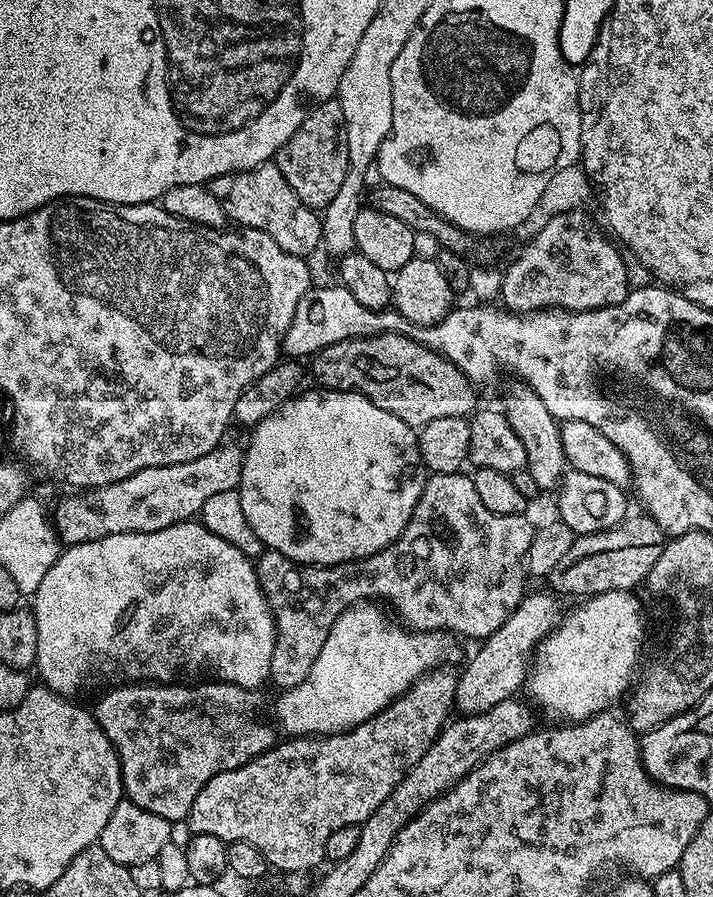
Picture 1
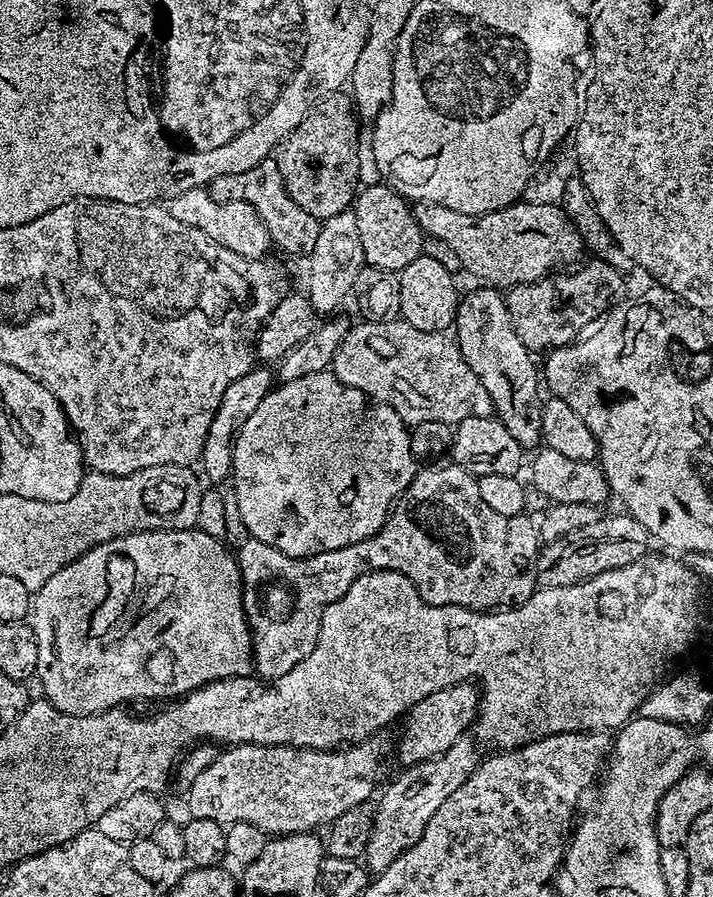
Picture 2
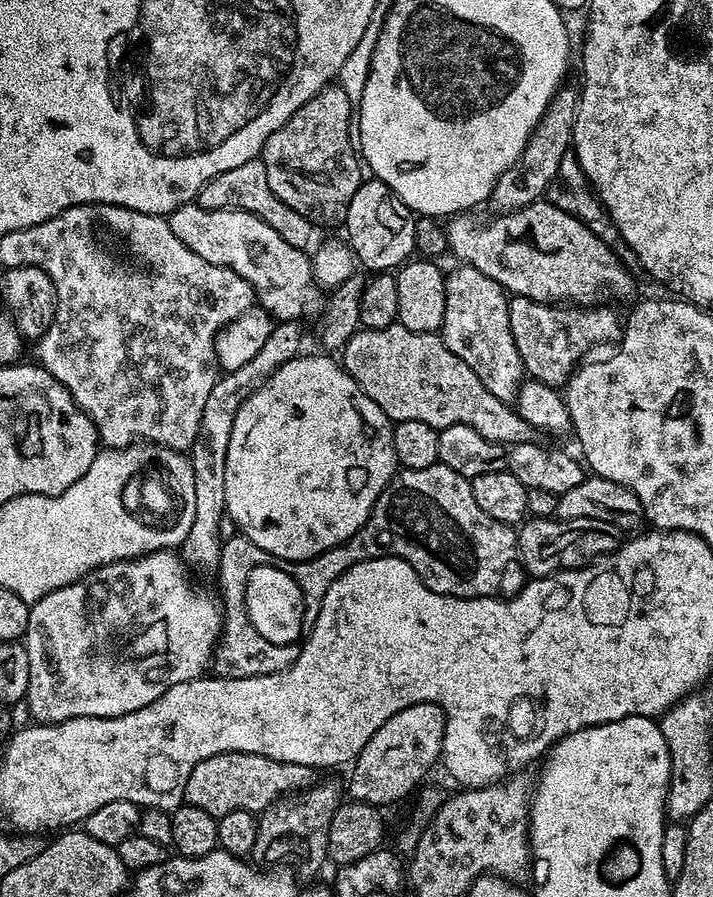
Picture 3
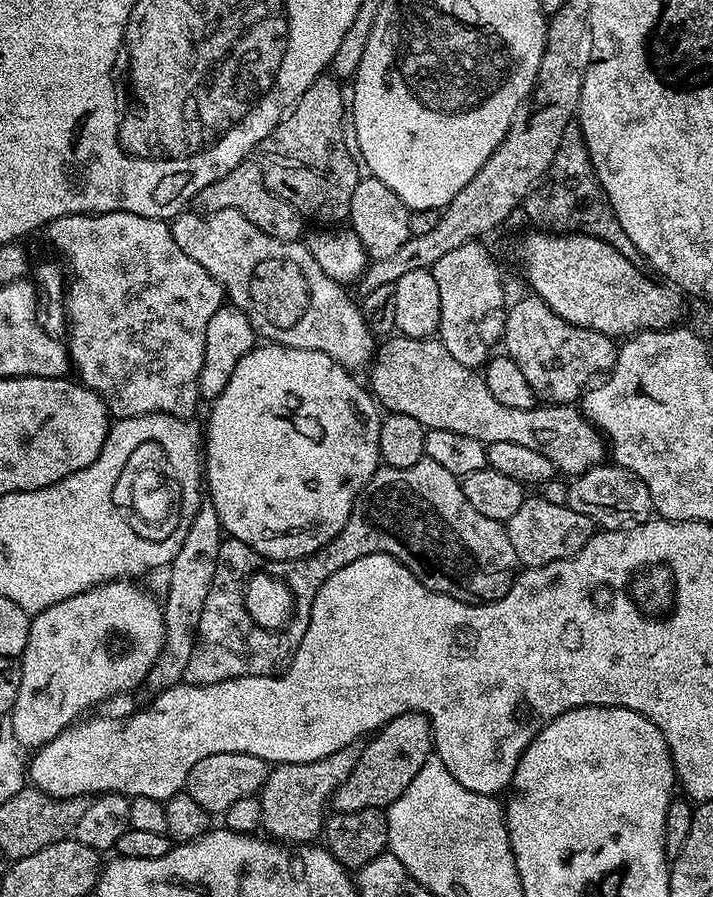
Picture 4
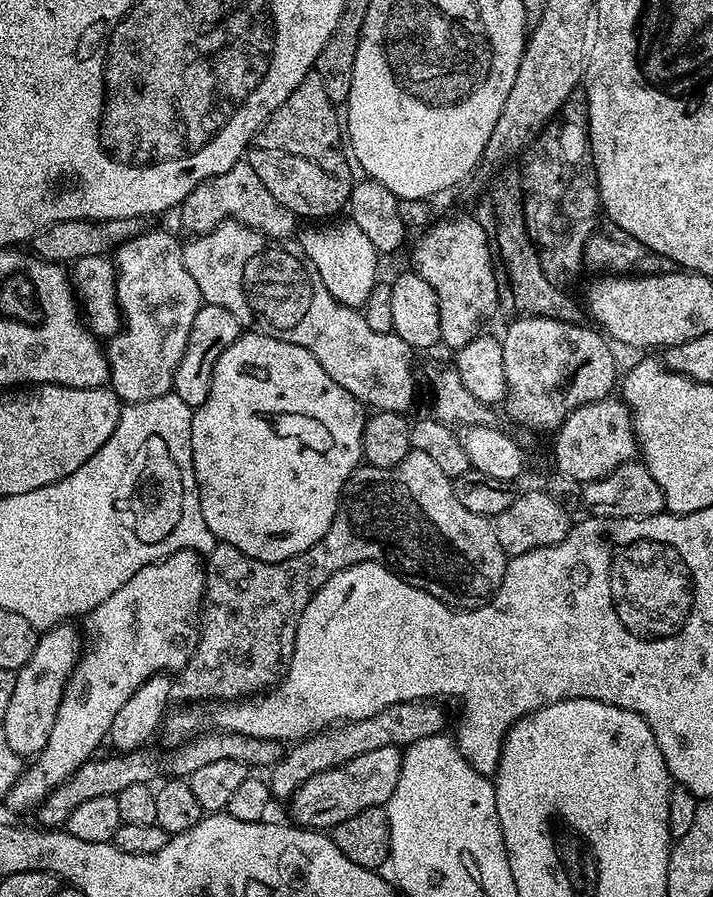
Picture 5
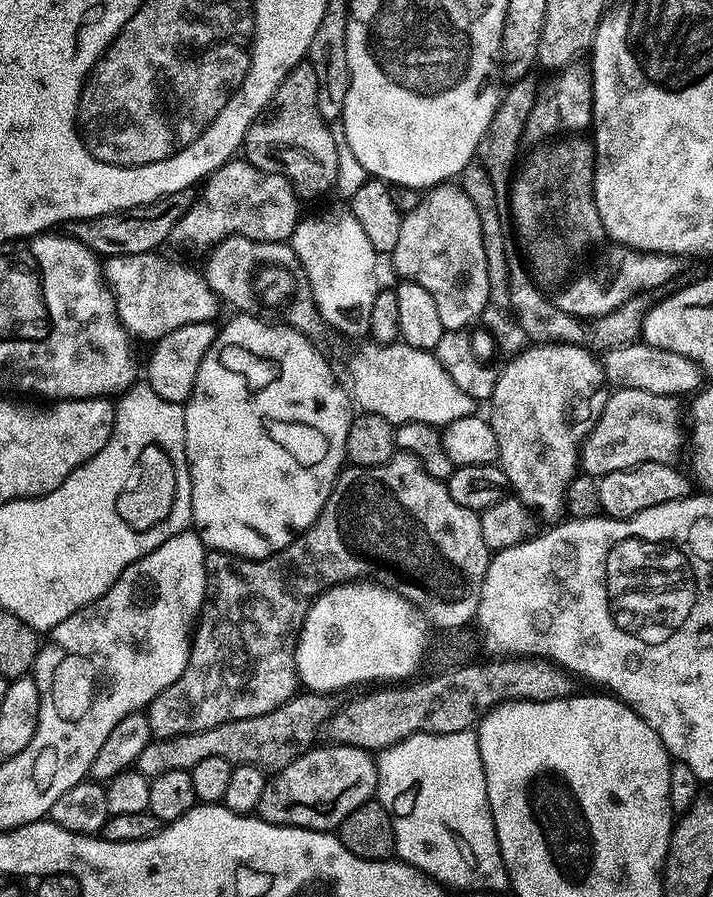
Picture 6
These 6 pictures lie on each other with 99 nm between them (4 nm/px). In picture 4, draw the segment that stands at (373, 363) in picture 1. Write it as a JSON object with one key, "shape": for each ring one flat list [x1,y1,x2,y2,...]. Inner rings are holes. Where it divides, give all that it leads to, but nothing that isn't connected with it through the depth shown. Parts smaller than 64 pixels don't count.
{"shape":[[393,335,377,347,370,371,373,397,388,412,418,418,426,430,454,430,454,434,478,438,478,442,485,446,494,442,515,442,518,446,527,446,530,450,538,450,538,454,546,454,546,458,554,462,557,473,568,478,581,476,586,470,605,463,606,441,600,429,579,407,548,404,518,410,514,406,505,406,490,394,483,375,462,366,462,362,458,362,458,358,454,358,438,338,423,340]]}

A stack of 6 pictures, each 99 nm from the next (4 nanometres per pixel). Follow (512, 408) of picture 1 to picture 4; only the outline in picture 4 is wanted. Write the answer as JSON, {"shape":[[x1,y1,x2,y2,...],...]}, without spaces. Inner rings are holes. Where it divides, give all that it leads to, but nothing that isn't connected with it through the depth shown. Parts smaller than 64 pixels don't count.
{"shape":[[483,243,463,244,450,254,438,258,431,268,434,283,438,285,438,298,442,298,442,314,438,339,462,366,475,370,483,369,490,359,488,344,480,333,480,323,491,312,496,312,504,304,504,280,496,260,483,248]]}

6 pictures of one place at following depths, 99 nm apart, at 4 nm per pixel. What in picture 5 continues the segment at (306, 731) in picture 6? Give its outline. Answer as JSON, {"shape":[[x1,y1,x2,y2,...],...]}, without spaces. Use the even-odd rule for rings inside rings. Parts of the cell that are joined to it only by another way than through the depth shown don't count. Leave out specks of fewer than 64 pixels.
{"shape":[[223,730,211,731,201,731,185,740,183,744,169,747,167,749,169,752,148,752,147,747,142,747,125,751,123,754,112,754,116,756,108,756,105,760,100,760,101,758,88,760,75,774,62,781,42,803,36,805,35,823,46,828,59,829,61,826,67,825,70,814,74,812,74,806,80,806,89,798,116,797,128,786,137,786,138,783,151,785,152,780,159,781,163,776,187,778,194,774,194,770,199,770,209,762,233,760,248,765,252,770,260,770,256,768,268,770,282,759,286,751,285,745,279,740,250,738,246,734]]}

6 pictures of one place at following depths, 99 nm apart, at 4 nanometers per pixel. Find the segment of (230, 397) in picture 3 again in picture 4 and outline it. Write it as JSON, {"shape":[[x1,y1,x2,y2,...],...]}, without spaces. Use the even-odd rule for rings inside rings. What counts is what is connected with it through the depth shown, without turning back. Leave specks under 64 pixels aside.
{"shape":[[201,501,186,538,172,559,168,572,168,601,163,601,164,648,150,670,146,684,152,690,171,688,181,683,186,662,196,645,196,627,202,618,202,606,206,606,206,594,210,594,210,582,214,582,214,565,218,562,218,547,224,539,224,531,218,522,217,511,211,501]]}

